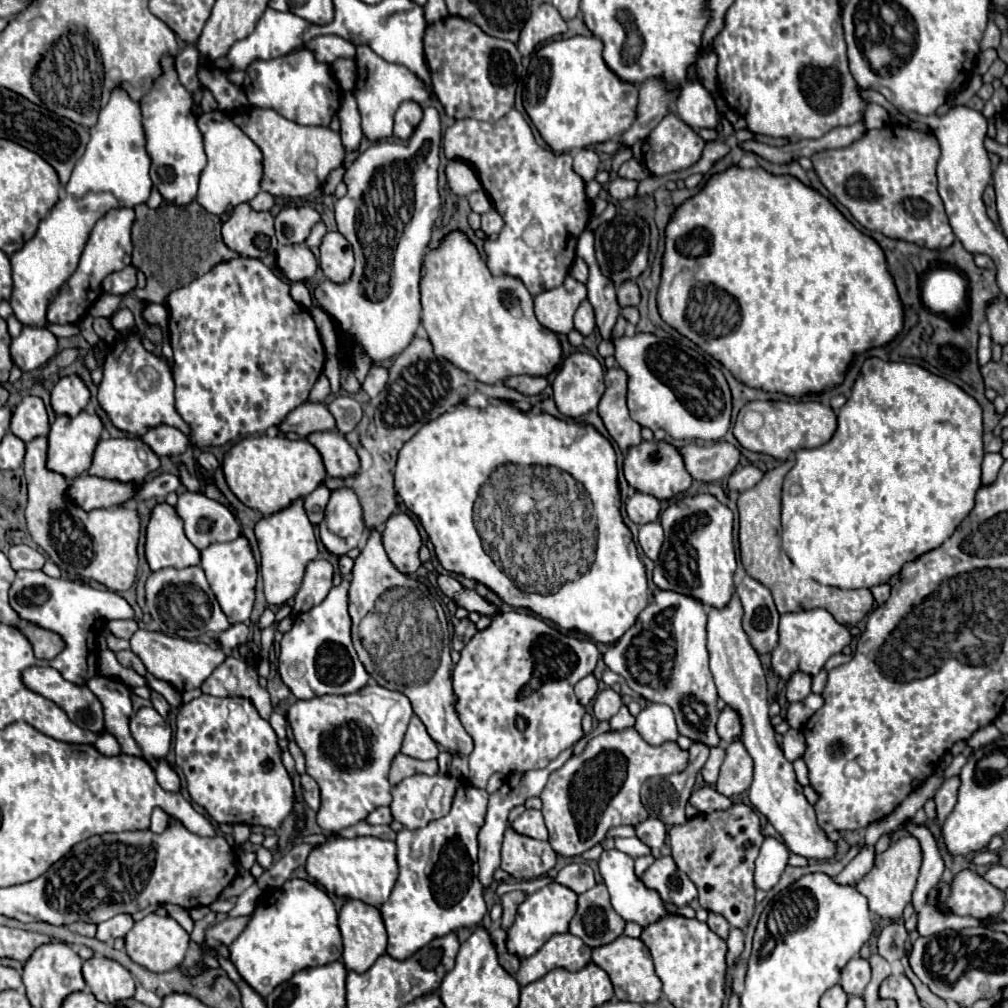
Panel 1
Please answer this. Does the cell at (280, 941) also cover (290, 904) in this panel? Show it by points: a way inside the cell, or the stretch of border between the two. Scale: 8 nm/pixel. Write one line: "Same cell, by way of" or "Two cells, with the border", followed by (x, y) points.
Same cell, by way of (280, 937)

